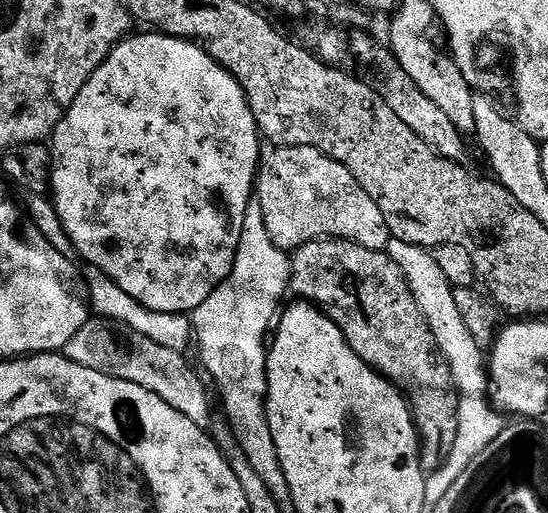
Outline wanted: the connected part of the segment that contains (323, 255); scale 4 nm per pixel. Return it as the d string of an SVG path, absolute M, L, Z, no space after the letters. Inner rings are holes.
M316 239L292 252L289 282L292 294L319 308L343 333L347 345L355 349L357 356L403 392L409 400L413 421L417 424L417 438L421 441L421 468L427 473L439 469L439 465L447 461L451 445L455 445L455 437L459 434L461 393L453 383L451 369L437 350L437 339L431 333L399 265L395 265L385 251L363 249L363 245L355 245L346 239Z

